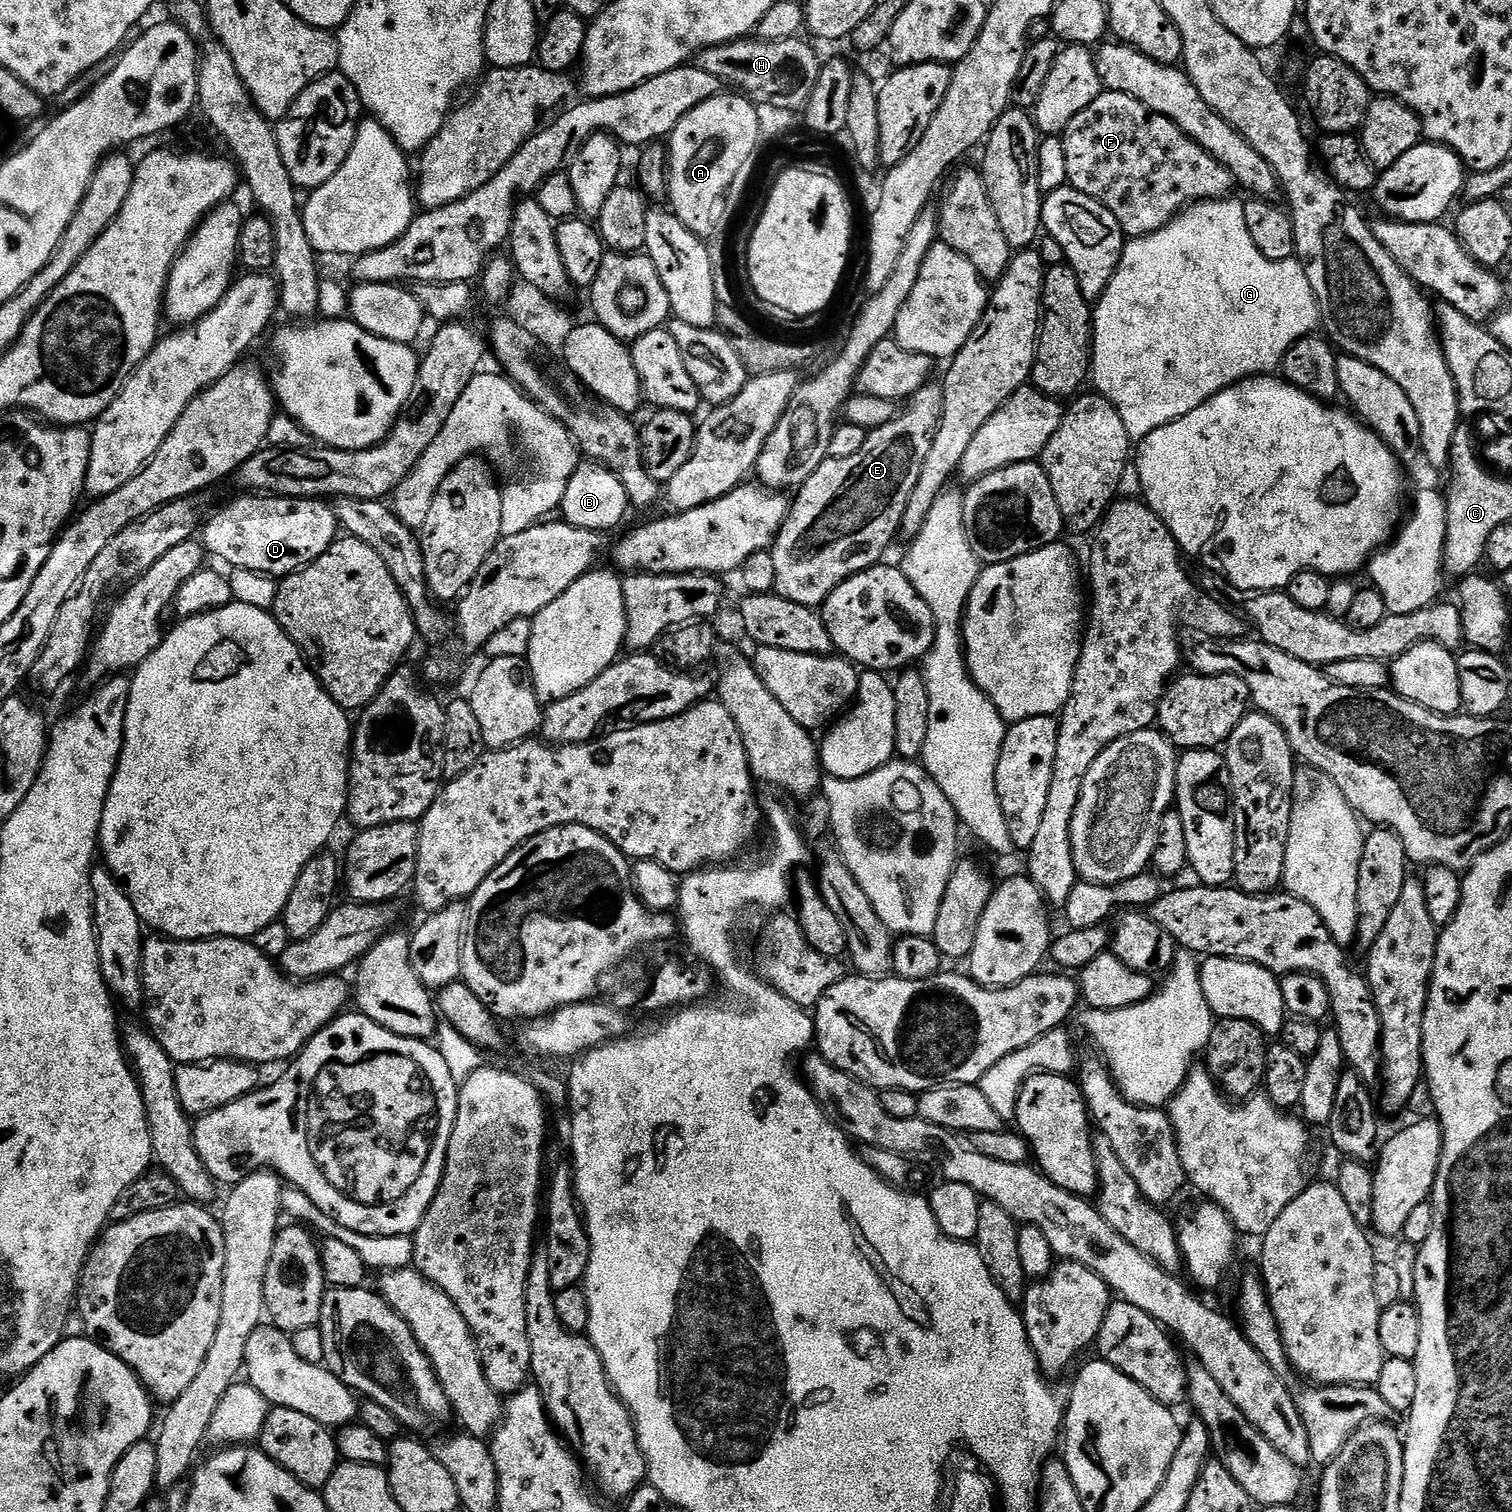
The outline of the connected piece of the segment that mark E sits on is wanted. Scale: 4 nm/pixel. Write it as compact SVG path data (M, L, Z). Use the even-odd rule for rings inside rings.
M930 382L926 386L922 386L922 390L915 392L903 405L902 411L893 420L886 422L886 426L874 428L869 431L868 437L866 438L866 446L862 446L862 450L858 450L858 454L854 454L851 458L842 458L841 460L826 459L818 466L818 470L814 470L814 474L810 474L810 478L806 478L806 482L801 484L795 493L795 496L797 495L796 500L794 496L788 509L788 517L783 526L780 527L780 533L776 536L776 540L770 549L774 558L775 595L786 598L790 602L798 602L798 606L819 609L823 605L824 599L843 580L847 580L848 577L859 572L865 572L867 568L873 567L885 559L884 551L891 546L892 539L897 539L900 531L900 523L902 522L902 514L906 510L906 502L910 502L910 494L914 494L914 486L918 483L918 474L922 474L922 462L926 462L926 453L929 452L930 446L934 442L934 434L938 430L938 422L942 418L943 409L943 383Z

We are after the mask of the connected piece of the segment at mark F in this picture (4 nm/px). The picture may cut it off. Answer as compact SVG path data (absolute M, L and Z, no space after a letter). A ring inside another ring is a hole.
M1101 91L1098 98L1094 98L1094 102L1090 102L1090 106L1086 106L1086 110L1079 112L1073 120L1068 123L1068 127L1062 133L1062 139L1065 146L1066 154L1066 174L1068 175L1067 183L1071 187L1076 188L1082 194L1086 194L1090 198L1094 198L1102 206L1106 206L1106 210L1110 210L1110 214L1114 214L1114 218L1118 218L1118 226L1124 232L1125 237L1135 238L1138 236L1148 236L1152 232L1156 232L1162 226L1166 226L1179 212L1184 211L1190 204L1199 204L1202 200L1222 200L1229 195L1228 192L1234 188L1234 181L1230 170L1226 170L1226 166L1222 166L1211 154L1202 146L1198 146L1196 140L1191 140L1189 136L1181 130L1174 122L1170 122L1170 118L1159 116L1157 112L1151 112L1142 102L1138 102L1138 98L1130 98L1130 94L1118 94L1117 92Z

